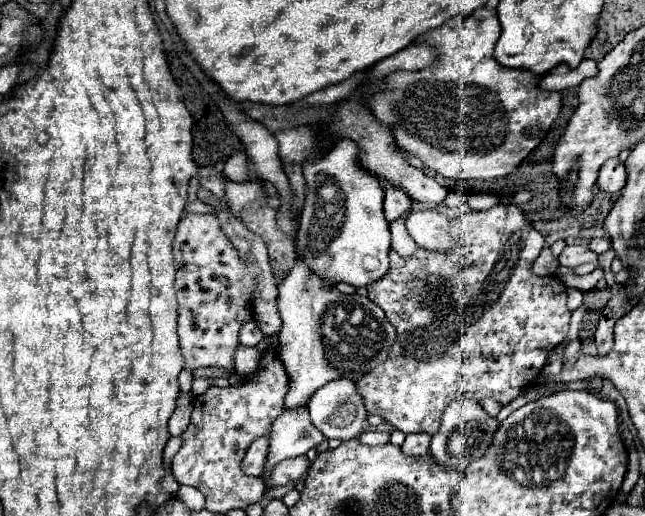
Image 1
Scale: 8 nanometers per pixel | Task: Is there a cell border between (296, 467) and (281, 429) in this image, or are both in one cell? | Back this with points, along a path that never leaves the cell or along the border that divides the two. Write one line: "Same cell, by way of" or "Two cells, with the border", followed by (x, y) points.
Two cells, with the border (275, 485), (272, 480), (272, 472), (275, 471), (275, 467), (280, 462), (283, 462), (288, 458), (295, 458), (296, 456), (306, 455)

